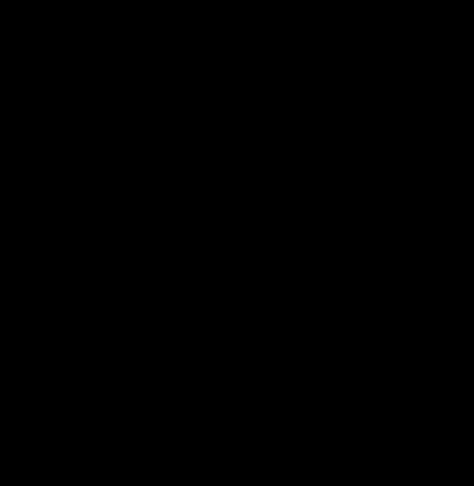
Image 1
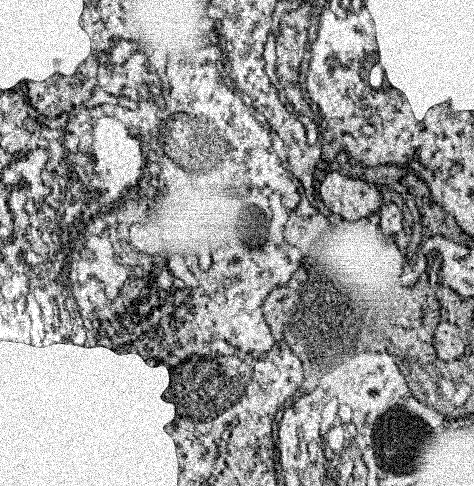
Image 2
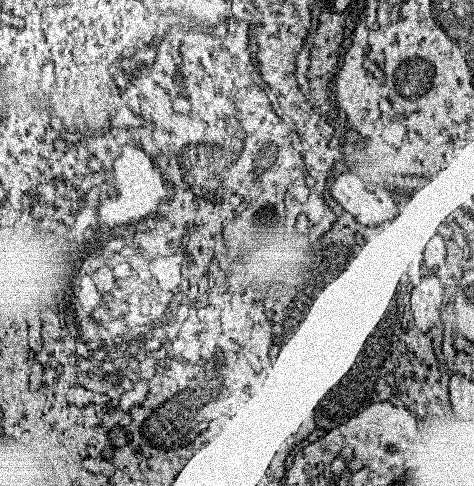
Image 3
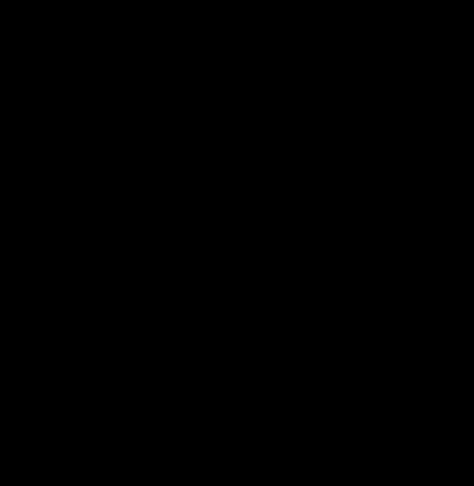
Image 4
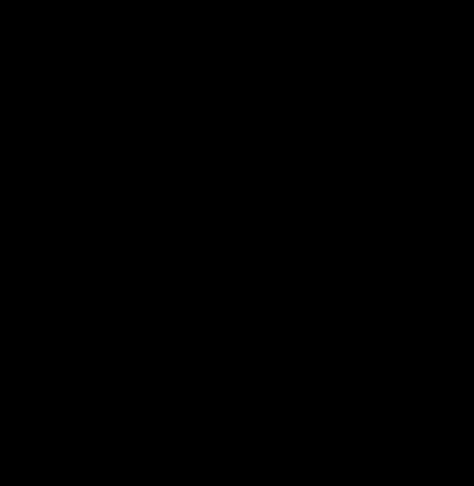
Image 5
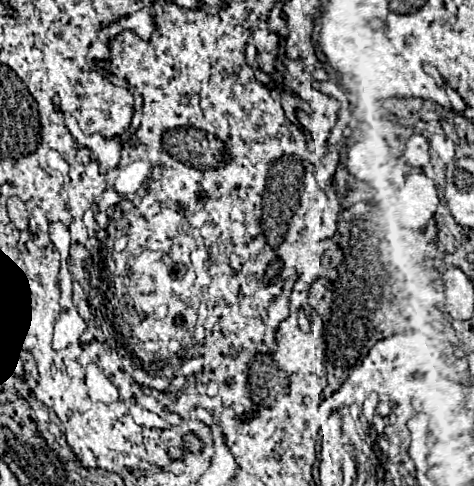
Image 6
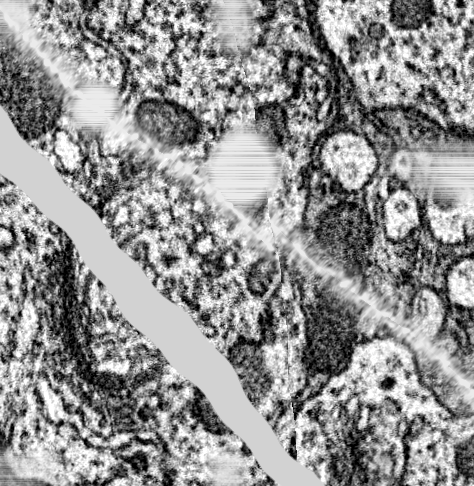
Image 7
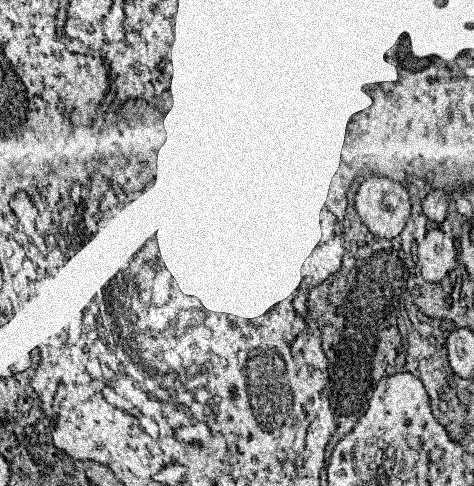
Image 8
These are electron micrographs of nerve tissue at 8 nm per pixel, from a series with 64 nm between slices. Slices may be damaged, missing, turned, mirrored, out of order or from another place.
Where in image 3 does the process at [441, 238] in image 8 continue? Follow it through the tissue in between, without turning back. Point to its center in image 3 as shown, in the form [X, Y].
[427, 298]

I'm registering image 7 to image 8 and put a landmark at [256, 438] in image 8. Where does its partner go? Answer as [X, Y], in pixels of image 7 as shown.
[201, 443]

